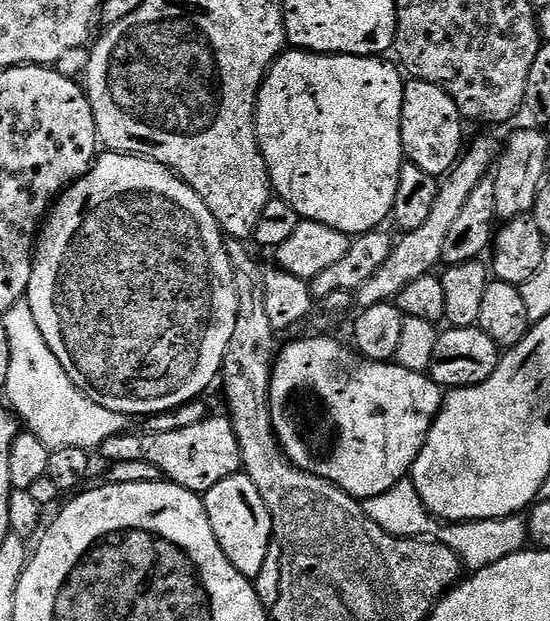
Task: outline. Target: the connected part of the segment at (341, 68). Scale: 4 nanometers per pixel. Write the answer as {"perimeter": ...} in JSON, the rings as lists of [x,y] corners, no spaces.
{"perimeter":[[[292,48],[272,63],[272,69],[264,77],[260,92],[256,95],[256,139],[264,163],[268,165],[268,181],[272,183],[273,191],[279,198],[286,200],[286,204],[290,204],[290,208],[294,208],[294,212],[298,212],[301,219],[326,224],[326,228],[334,228],[349,236],[369,234],[372,230],[381,229],[385,225],[384,221],[389,221],[394,208],[394,196],[398,196],[400,170],[406,161],[400,131],[405,79],[400,78],[401,71],[395,65],[392,67],[384,61],[388,60],[380,56],[363,58],[353,54],[310,54],[307,50]]]}

